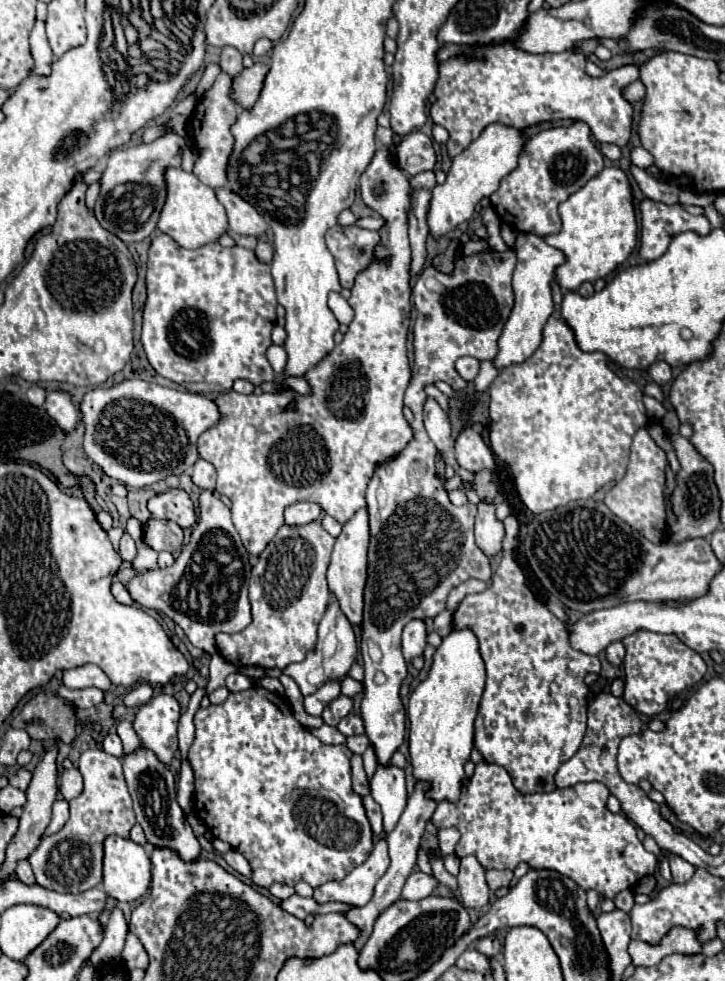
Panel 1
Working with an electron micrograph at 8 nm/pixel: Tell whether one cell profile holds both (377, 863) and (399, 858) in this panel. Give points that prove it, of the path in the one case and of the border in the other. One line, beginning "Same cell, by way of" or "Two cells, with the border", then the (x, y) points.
Two cells, with the border (353, 907), (365, 906), (372, 899), (376, 882), (382, 878), (390, 865), (390, 857), (385, 839)

